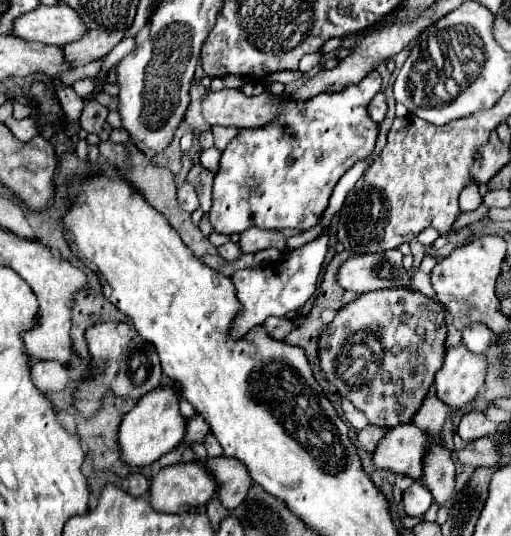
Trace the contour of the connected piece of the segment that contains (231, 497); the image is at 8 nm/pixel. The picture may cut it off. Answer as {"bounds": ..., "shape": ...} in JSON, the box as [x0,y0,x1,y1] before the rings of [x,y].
{"bounds":[206,456,252,510],"shape":[[[220,456],[220,458],[208,458],[206,468],[210,468],[210,472],[220,484],[216,498],[222,502],[222,506],[228,510],[240,506],[240,502],[246,498],[248,490],[252,488],[252,478],[246,466],[236,462],[234,458]]]}

